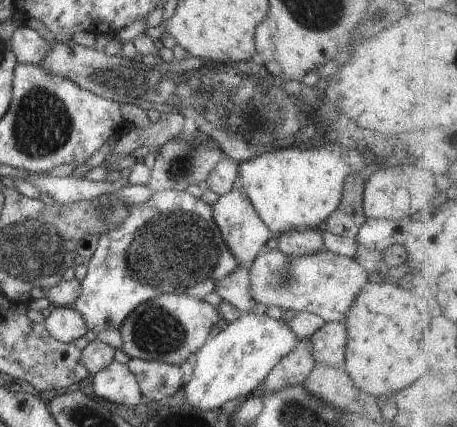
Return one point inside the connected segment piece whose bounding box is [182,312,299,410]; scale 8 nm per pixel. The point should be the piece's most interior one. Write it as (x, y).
(235, 362)

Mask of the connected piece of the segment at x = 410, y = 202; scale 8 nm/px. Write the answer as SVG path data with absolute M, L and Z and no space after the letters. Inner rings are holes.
M410 165L408 173L394 168L378 166L365 182L363 193L363 210L367 219L399 220L413 216L418 211L433 211L436 208L434 199L438 194L438 186L434 186L435 172L433 170L418 170Z

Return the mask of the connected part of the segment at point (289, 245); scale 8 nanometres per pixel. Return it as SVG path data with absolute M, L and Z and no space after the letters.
M298 229L284 232L276 237L278 240L278 250L286 254L288 258L298 258L298 256L312 256L323 251L324 236L323 229Z

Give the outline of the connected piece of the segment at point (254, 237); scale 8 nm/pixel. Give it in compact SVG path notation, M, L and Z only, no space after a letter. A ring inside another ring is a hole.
M238 186L230 190L227 194L220 196L214 202L212 208L214 220L216 220L216 224L222 230L224 240L228 242L232 254L243 265L250 266L256 259L256 254L265 247L270 239L275 237L270 228L260 219L250 198Z

